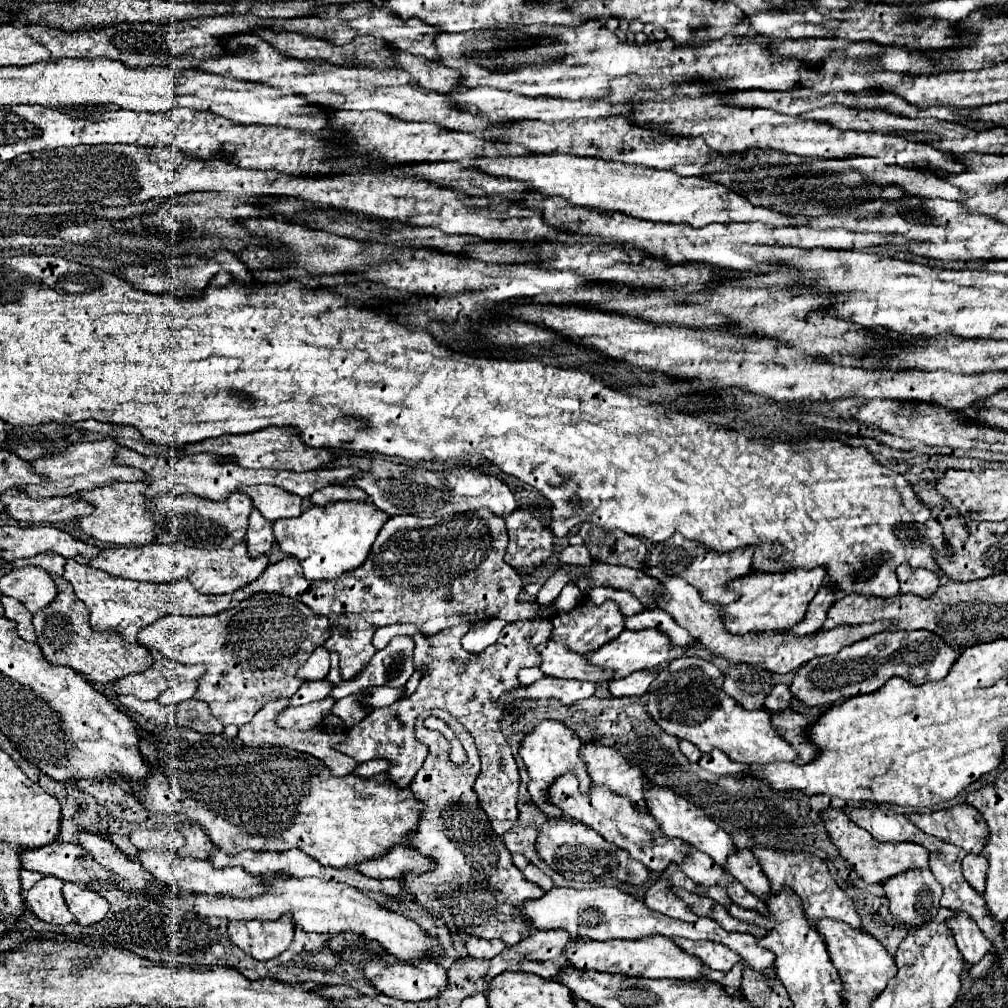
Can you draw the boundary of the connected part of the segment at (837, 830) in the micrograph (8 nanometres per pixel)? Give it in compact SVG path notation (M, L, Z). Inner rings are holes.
M826 808L822 816L824 816L824 822L826 822L826 830L830 834L830 840L840 850L840 854L846 858L846 862L856 870L856 874L860 878L864 878L866 882L882 884L884 880L888 880L888 878L892 878L900 872L908 872L908 870L914 870L914 868L928 868L930 854L926 852L926 848L922 848L914 842L878 842L866 830L858 828L838 808Z

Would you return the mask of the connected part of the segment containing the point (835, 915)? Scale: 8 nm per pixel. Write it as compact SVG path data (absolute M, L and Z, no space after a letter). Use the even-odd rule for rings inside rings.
M754 848L752 850L754 856L758 858L764 874L768 876L772 890L780 890L780 888L792 888L800 898L802 898L802 906L806 912L806 918L816 924L824 918L832 918L832 920L840 920L846 922L852 928L862 928L860 916L854 908L852 898L848 898L844 894L844 890L834 882L834 878L828 872L828 866L824 864L822 858L812 856L812 854L790 854L790 852L774 852L768 848Z

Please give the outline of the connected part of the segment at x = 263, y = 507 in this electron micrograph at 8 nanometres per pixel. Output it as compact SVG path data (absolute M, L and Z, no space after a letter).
M246 486L242 488L252 500L254 506L260 510L260 514L268 520L280 520L280 518L294 518L300 516L300 496L294 496L292 492L286 492L284 488L274 488L274 486Z

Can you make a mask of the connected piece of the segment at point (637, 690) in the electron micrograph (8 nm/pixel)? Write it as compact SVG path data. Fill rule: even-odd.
M642 670L642 672L632 672L630 676L622 680L610 680L610 692L612 696L642 696L648 686L654 682L658 676L656 670Z

